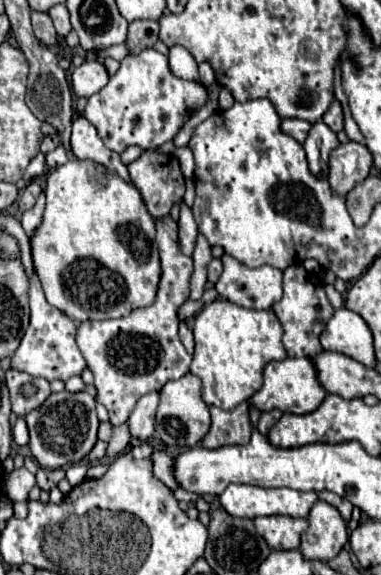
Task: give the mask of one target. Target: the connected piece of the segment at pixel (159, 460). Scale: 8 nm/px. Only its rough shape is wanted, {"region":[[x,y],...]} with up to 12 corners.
{"region":[[164,451],[151,456],[153,473],[166,487],[176,489],[170,477],[170,457]]}

